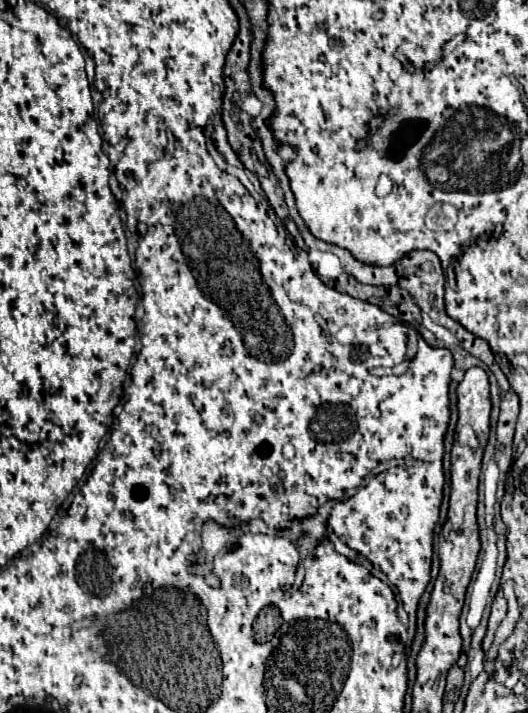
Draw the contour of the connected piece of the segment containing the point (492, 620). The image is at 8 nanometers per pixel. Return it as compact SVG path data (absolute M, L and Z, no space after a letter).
M501 589L498 590L496 595L497 596L493 599L486 635L482 642L484 652L490 650L490 646L492 646L492 638L494 638L494 632L498 630L498 627L507 614L507 601L503 596L503 591Z

